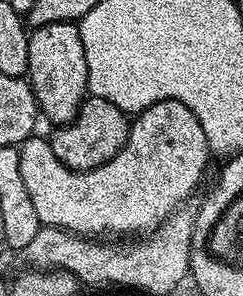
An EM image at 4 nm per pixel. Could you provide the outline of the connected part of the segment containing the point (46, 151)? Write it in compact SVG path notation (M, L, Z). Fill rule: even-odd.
M163 101L162 103L154 103L154 107L146 107L141 113L135 114L134 120L128 126L128 142L118 151L118 155L114 155L114 159L110 159L106 163L98 166L96 169L71 169L66 167L66 163L62 163L62 159L58 159L58 155L54 155L54 151L50 147L48 137L42 135L33 135L27 137L21 145L19 145L22 180L26 182L26 192L29 193L31 201L34 202L34 211L38 211L38 219L41 225L53 225L59 229L64 229L68 233L74 233L78 237L87 237L89 239L104 239L107 233L113 233L113 238L128 239L133 235L147 235L161 225L174 210L181 208L185 204L184 201L196 188L200 185L200 180L204 177L204 172L208 169L208 160L210 154L208 152L208 140L206 139L206 131L202 131L202 123L198 123L198 119L194 119L194 111L190 111L190 107L186 107L186 103L178 103L177 101Z

